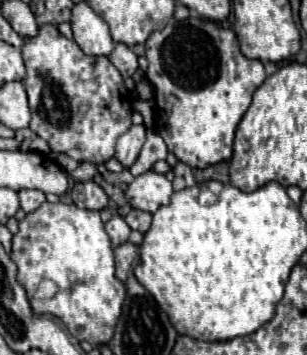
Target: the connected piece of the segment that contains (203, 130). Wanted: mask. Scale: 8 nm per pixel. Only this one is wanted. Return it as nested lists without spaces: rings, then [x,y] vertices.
[[[189,16],[187,20],[171,20],[163,30],[149,36],[147,44],[147,78],[153,84],[153,100],[157,108],[157,130],[163,136],[169,152],[191,168],[207,168],[221,160],[229,160],[233,154],[235,128],[247,112],[253,92],[267,78],[259,60],[249,60],[241,54],[239,42],[233,30],[219,26],[213,20]]]

